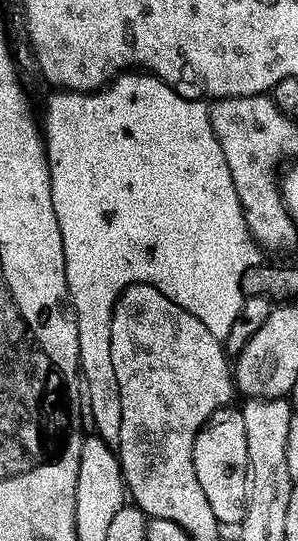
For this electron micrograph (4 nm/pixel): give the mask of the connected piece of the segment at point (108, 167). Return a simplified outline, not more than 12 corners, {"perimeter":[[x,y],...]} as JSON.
{"perimeter":[[53,92],[44,142],[93,430],[151,283],[225,340],[263,262],[210,108]]}

